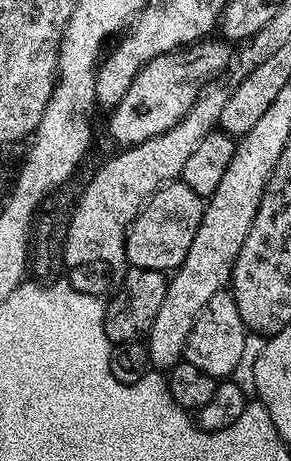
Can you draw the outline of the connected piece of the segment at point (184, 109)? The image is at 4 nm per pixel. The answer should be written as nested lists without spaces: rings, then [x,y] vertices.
[[[207,41],[204,45],[193,46],[192,49],[163,51],[152,56],[155,57],[152,61],[151,58],[144,60],[129,91],[125,91],[112,112],[115,114],[111,117],[111,137],[119,147],[140,145],[142,141],[169,131],[196,108],[199,84],[217,76],[231,61],[232,46],[219,41]]]

